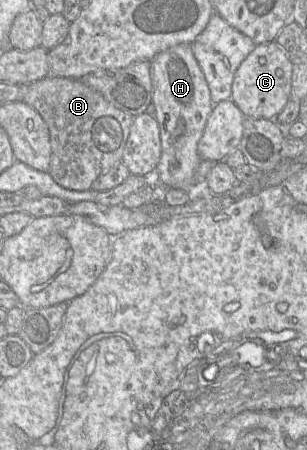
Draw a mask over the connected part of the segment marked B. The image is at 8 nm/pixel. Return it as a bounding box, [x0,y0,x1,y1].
[21,76,135,190]

